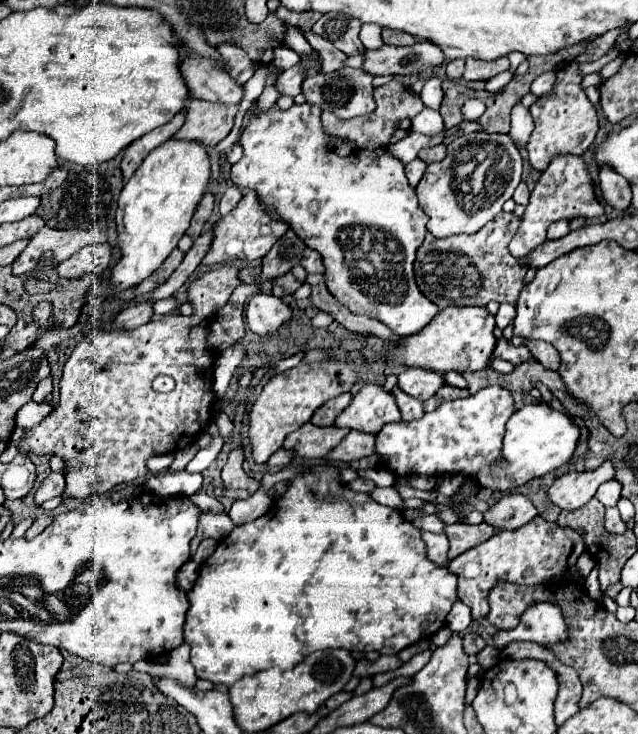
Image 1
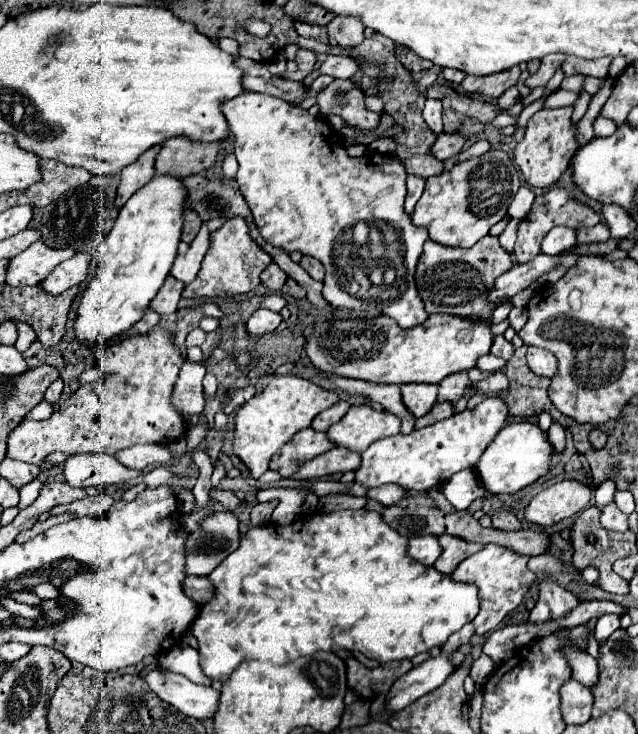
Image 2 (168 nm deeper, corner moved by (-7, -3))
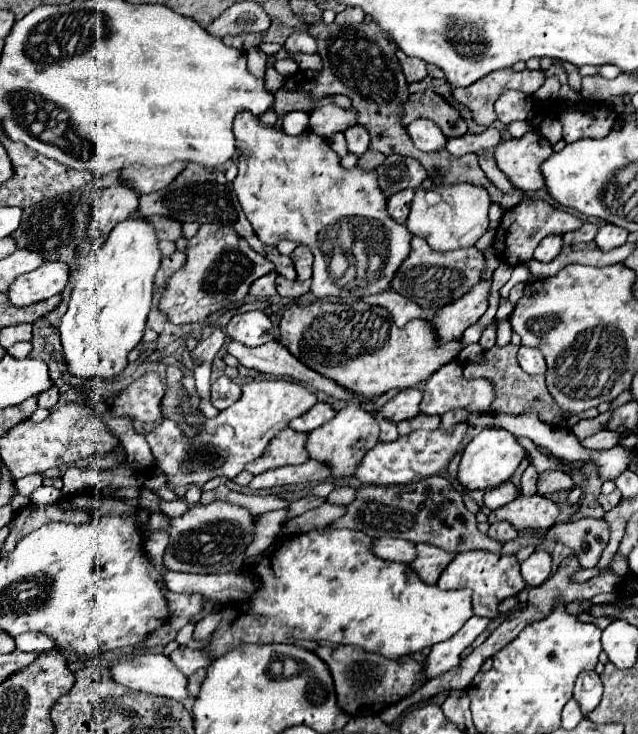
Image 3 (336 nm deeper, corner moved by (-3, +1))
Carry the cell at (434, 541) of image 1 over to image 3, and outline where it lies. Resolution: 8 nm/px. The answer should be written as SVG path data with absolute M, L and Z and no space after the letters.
M377 538L373 552L383 560L393 560L403 564L411 564L417 558L415 542L399 540L399 538Z

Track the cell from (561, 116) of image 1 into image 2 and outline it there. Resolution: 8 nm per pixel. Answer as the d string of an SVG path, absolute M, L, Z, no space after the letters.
M573 106L557 108L557 110L541 110L531 116L525 128L523 140L517 142L513 150L513 160L519 166L525 182L533 188L549 188L553 186L561 174L569 168L569 160L575 154L577 140L573 138L575 126L571 124L571 112Z

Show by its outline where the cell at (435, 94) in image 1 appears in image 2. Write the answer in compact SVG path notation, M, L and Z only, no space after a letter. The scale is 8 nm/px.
M427 100L425 102L425 106L423 106L423 120L431 128L433 134L443 132L441 114L443 114L443 108L441 108L441 102L439 100Z

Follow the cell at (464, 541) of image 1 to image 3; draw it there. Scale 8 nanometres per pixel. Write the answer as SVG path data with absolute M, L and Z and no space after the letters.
M417 544L417 552L419 556L417 560L413 560L411 566L427 584L435 584L447 564L453 562L453 558L457 556L457 552L447 552L435 544Z

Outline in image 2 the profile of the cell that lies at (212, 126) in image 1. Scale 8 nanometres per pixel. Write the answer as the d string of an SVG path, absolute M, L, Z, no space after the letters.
M183 138L167 140L157 158L155 158L155 174L157 176L175 176L187 178L191 174L199 174L213 166L221 142L199 144Z

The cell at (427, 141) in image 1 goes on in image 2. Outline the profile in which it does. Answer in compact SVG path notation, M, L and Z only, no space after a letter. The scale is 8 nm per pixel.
M443 132L437 136L437 140L433 144L433 156L437 160L447 160L447 158L459 154L463 144L465 144L465 138L461 134L445 134Z

